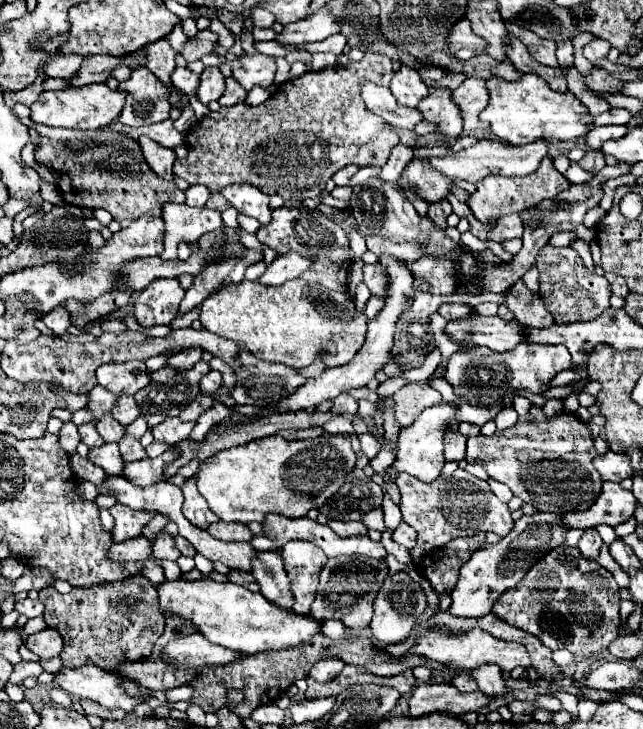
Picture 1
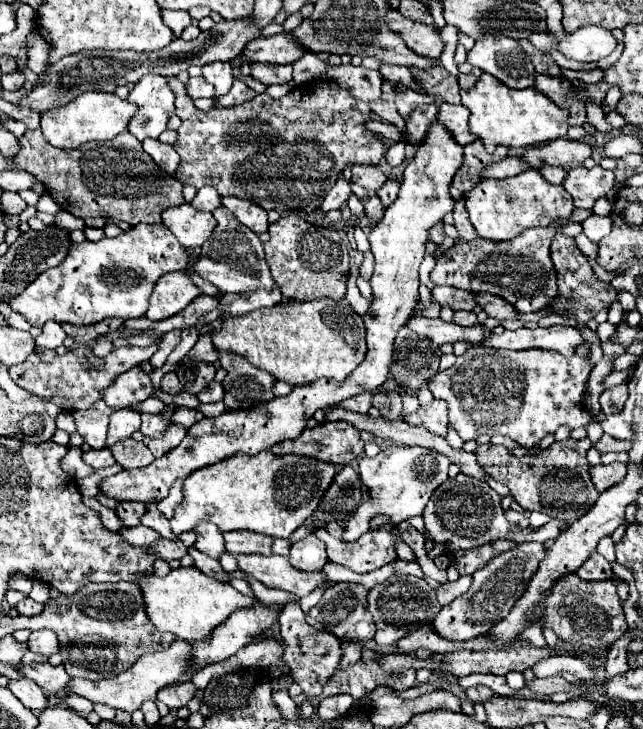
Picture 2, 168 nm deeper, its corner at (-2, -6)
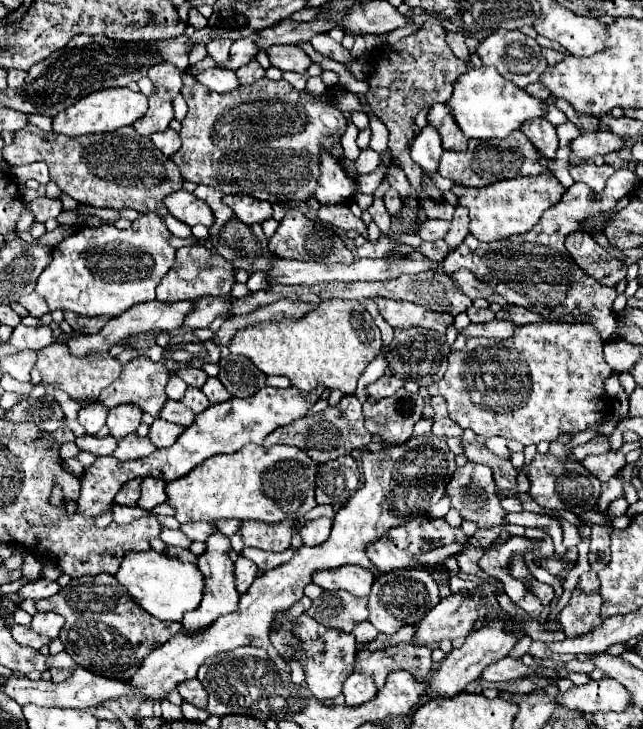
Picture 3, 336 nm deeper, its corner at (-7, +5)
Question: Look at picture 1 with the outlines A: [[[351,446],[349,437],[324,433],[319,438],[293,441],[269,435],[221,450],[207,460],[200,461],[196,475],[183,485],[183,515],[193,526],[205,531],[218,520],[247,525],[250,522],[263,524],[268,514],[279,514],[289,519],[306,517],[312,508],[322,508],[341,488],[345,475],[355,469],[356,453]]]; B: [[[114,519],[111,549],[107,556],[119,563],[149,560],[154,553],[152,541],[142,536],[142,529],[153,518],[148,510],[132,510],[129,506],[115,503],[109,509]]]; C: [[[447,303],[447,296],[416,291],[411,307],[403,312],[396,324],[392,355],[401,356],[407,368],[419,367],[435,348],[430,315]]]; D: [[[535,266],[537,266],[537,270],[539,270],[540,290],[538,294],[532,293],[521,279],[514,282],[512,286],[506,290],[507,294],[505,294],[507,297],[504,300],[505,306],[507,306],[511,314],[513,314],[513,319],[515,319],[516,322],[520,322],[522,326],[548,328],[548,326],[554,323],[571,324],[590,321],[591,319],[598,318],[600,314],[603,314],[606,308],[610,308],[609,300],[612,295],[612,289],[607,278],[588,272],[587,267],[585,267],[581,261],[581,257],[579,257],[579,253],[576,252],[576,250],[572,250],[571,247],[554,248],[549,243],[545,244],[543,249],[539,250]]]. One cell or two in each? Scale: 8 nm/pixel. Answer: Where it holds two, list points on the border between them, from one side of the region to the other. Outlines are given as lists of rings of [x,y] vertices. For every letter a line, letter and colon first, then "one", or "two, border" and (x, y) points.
A: two, border (194, 476), (198, 494), (219, 519)
B: two, border (141, 535), (139, 534), (128, 540), (114, 543)
C: one
D: two, border (538, 294), (546, 308), (555, 322)

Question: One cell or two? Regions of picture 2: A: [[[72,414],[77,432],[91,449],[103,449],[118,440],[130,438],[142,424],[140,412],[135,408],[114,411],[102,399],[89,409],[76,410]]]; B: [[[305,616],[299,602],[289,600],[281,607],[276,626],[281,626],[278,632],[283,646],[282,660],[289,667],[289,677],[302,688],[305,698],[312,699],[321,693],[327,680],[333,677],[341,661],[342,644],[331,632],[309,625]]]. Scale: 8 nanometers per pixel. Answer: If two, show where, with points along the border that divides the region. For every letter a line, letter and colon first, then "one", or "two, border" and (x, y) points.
A: two, border (114, 411), (109, 416), (107, 424), (106, 446)
B: one

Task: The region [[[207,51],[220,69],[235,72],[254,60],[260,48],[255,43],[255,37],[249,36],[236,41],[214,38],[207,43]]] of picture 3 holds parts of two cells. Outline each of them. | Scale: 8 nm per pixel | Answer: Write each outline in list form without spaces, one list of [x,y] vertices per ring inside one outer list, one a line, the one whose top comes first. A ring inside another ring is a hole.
[[[249,36],[233,41],[230,48],[230,56],[224,64],[219,65],[220,69],[237,71],[244,65],[250,63],[260,51],[259,46],[255,43],[255,37]]]
[[[214,38],[207,43],[207,53],[216,61],[217,66],[224,64],[230,56],[230,48],[233,41],[230,39]]]

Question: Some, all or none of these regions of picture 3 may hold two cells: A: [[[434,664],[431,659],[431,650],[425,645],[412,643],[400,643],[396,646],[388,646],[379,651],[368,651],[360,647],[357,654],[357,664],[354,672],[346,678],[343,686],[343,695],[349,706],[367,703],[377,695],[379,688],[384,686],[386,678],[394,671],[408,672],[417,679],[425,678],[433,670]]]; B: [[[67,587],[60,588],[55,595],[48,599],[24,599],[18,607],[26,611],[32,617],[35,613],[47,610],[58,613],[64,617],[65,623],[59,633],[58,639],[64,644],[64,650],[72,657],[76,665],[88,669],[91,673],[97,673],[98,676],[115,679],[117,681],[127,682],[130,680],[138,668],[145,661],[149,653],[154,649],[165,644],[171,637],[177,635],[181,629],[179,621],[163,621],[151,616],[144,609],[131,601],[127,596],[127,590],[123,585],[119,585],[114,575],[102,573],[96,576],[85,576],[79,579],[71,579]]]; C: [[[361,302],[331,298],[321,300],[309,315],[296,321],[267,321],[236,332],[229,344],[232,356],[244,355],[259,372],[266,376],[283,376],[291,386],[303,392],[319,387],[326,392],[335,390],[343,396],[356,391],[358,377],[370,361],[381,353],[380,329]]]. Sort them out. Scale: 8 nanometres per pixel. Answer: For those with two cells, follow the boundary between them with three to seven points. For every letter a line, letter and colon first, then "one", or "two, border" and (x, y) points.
A: two, border (354, 672), (367, 674), (373, 679), (378, 688)
B: one
C: one

